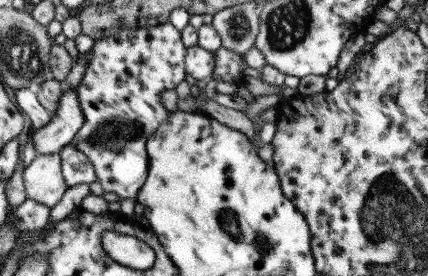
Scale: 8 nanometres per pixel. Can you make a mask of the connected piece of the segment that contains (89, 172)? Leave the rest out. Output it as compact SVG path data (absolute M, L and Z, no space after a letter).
M67 144L61 148L61 171L67 189L78 183L93 183L96 181L95 170L85 153L77 150L75 146Z

